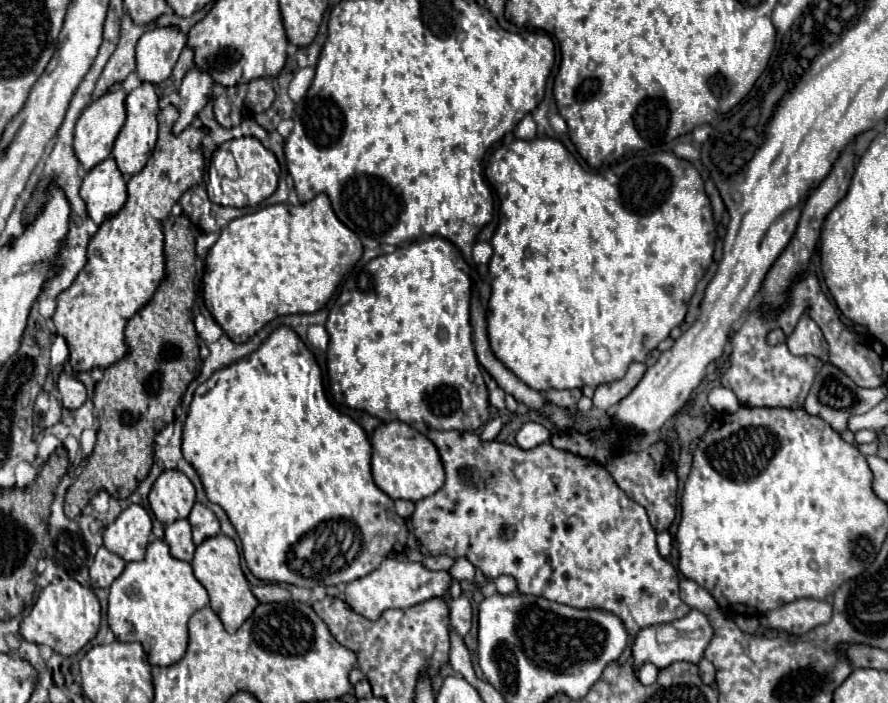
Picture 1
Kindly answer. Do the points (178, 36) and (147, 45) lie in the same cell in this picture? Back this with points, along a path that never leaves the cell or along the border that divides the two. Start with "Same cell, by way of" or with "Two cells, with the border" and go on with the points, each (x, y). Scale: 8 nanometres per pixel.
Same cell, by way of (169, 37)

